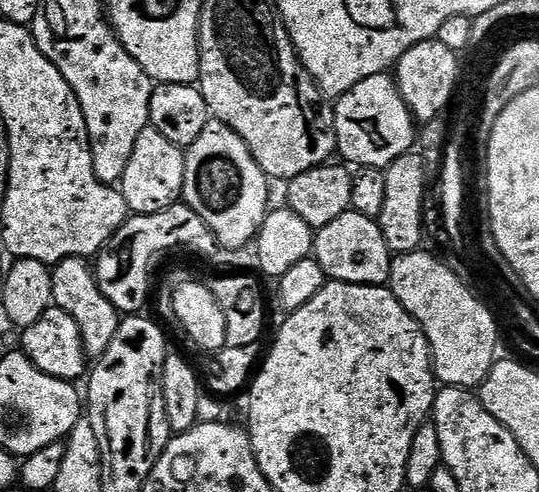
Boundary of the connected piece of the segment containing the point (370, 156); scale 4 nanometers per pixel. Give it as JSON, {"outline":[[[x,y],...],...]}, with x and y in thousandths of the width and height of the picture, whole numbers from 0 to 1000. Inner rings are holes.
{"outline":[[[725,148],[696,150],[622,201],[623,303],[640,331],[660,341],[718,341],[776,289],[776,256]]]}

